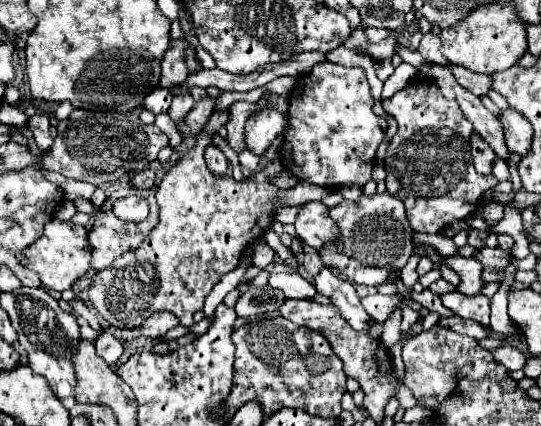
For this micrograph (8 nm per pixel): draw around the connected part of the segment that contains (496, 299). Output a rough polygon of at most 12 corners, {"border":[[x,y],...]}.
{"border":[[516,267],[506,269],[506,279],[492,297],[490,329],[512,335],[514,323],[506,313],[508,285]]}

